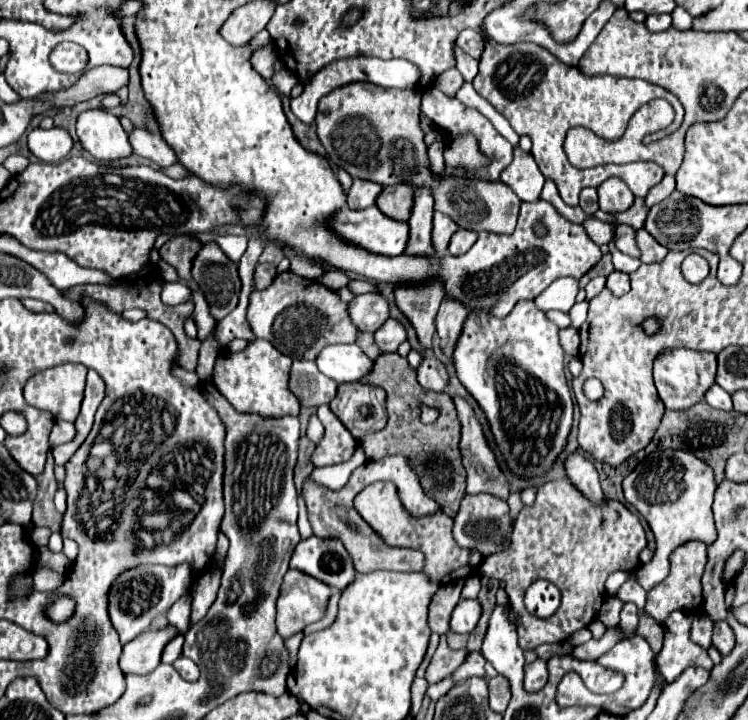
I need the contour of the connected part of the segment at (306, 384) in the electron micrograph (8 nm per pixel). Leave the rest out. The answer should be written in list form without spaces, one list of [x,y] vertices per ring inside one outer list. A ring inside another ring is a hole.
[[[294,360],[292,364],[292,372],[290,372],[290,390],[298,396],[300,404],[306,408],[318,408],[322,404],[330,404],[332,398],[336,396],[338,384],[334,380],[330,380],[328,376],[324,376],[318,368],[316,362],[308,362],[308,360]]]

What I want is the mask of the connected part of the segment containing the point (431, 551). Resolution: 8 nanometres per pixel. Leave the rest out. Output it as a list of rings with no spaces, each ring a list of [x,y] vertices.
[[[374,482],[366,486],[358,496],[356,496],[356,510],[360,516],[384,538],[386,544],[390,546],[400,546],[400,548],[414,548],[422,550],[426,556],[426,568],[424,574],[436,582],[436,584],[452,584],[460,578],[468,578],[470,574],[476,574],[482,562],[482,556],[476,550],[460,548],[456,540],[452,538],[452,524],[454,518],[446,512],[434,512],[424,518],[414,518],[410,516],[400,498],[398,490],[392,482]]]

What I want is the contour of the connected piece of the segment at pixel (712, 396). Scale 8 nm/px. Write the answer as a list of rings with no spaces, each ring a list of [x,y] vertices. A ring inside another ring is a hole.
[[[714,384],[708,392],[706,392],[706,396],[704,396],[704,400],[712,406],[712,408],[718,408],[718,410],[732,410],[732,396],[728,394],[728,392],[724,392],[724,388],[720,388],[718,384]]]

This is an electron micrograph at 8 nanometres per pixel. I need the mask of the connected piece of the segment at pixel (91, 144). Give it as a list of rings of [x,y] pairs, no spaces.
[[[104,108],[82,112],[76,122],[76,132],[82,146],[98,160],[112,160],[132,154],[128,134],[120,120]]]

